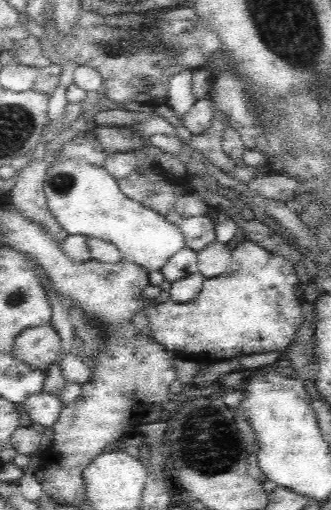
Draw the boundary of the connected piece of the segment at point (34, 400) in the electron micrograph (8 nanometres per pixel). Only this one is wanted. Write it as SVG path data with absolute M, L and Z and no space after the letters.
M43 389L29 395L23 401L25 412L38 428L53 427L55 421L61 416L64 406L60 396Z

